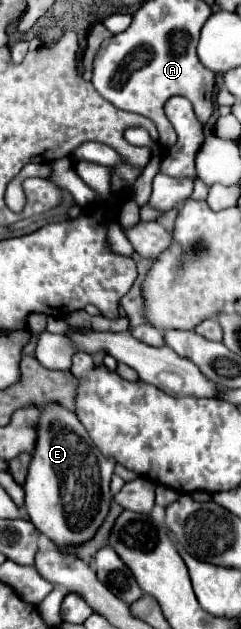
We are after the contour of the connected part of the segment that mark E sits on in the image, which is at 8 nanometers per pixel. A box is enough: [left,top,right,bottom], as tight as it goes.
[23,405,115,547]

